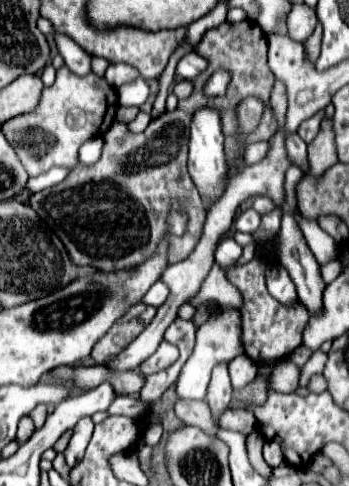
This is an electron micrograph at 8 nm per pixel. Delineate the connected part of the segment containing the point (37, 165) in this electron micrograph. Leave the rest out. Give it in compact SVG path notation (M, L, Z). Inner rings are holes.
M62 66L56 72L56 82L50 88L42 90L42 98L40 98L38 106L34 108L34 112L10 118L10 122L8 122L8 142L16 148L16 154L22 162L22 166L26 168L28 176L44 174L52 166L74 168L78 164L78 148L86 140L90 140L96 134L108 130L108 126L114 122L116 108L118 108L118 96L116 96L116 90L110 88L110 110L108 110L106 90L108 90L108 84L106 84L104 78L100 78L96 74L76 76L66 66ZM34 128L46 132L46 138L44 138L46 154L38 152L40 144L28 146L28 144L20 142L20 134L24 134L28 130L34 130Z

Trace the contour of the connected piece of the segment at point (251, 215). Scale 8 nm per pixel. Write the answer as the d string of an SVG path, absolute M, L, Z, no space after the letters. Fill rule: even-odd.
M248 208L246 212L242 212L242 214L236 218L234 228L240 230L240 232L254 234L254 232L258 230L258 226L260 226L260 218L262 218L262 216L260 216L258 212L254 212L254 208Z

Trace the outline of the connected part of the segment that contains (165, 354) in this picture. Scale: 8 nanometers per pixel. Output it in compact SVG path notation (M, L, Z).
M162 342L158 346L158 350L146 362L140 364L140 370L142 370L144 376L148 376L148 374L154 374L154 372L170 366L176 358L178 358L178 348L172 346L172 344L168 344L168 342Z

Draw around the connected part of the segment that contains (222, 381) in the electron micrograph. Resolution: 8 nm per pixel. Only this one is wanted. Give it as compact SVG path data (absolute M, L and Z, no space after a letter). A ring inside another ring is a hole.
M226 362L214 366L206 400L212 408L214 420L230 406L230 402L232 402L232 384L230 384L230 374L228 374L228 364Z

